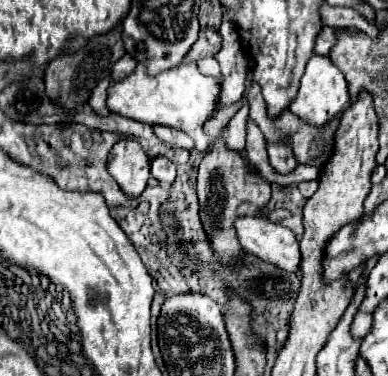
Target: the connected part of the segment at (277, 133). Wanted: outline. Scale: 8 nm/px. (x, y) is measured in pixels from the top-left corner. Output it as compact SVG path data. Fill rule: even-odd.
M252 83L250 85L250 89L246 91L246 99L248 99L248 105L250 105L250 119L252 121L256 121L258 123L258 127L260 127L260 131L264 133L264 139L266 141L270 141L270 143L282 143L282 139L284 139L284 143L288 143L290 147L292 147L292 153L294 153L294 157L296 157L296 161L300 163L300 165L314 165L314 167L324 167L326 163L328 163L328 159L332 157L332 153L334 153L334 145L336 145L336 127L340 125L340 119L342 119L342 113L330 123L330 125L326 125L326 127L310 127L306 121L302 121L300 117L296 117L294 113L290 113L290 111L286 111L284 115L280 115L278 119L268 119L266 117L266 103L264 103L264 99L262 99L262 93L260 93L260 87L256 85L256 83Z

